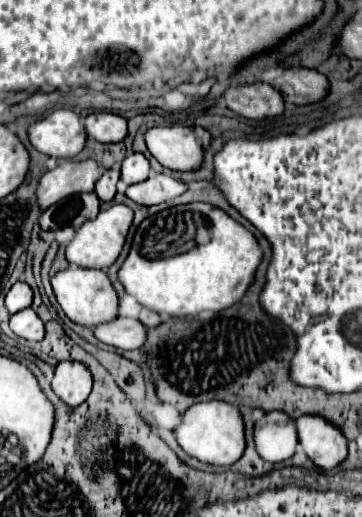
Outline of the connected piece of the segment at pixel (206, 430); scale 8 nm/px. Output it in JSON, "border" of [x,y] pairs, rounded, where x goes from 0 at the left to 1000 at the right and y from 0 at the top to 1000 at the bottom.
{"border":[[[580,774],[541,785],[525,785],[508,801],[503,820],[481,832],[492,859],[547,890],[586,901],[635,901],[674,878],[680,847],[674,847],[674,809],[669,797],[613,774]]]}

